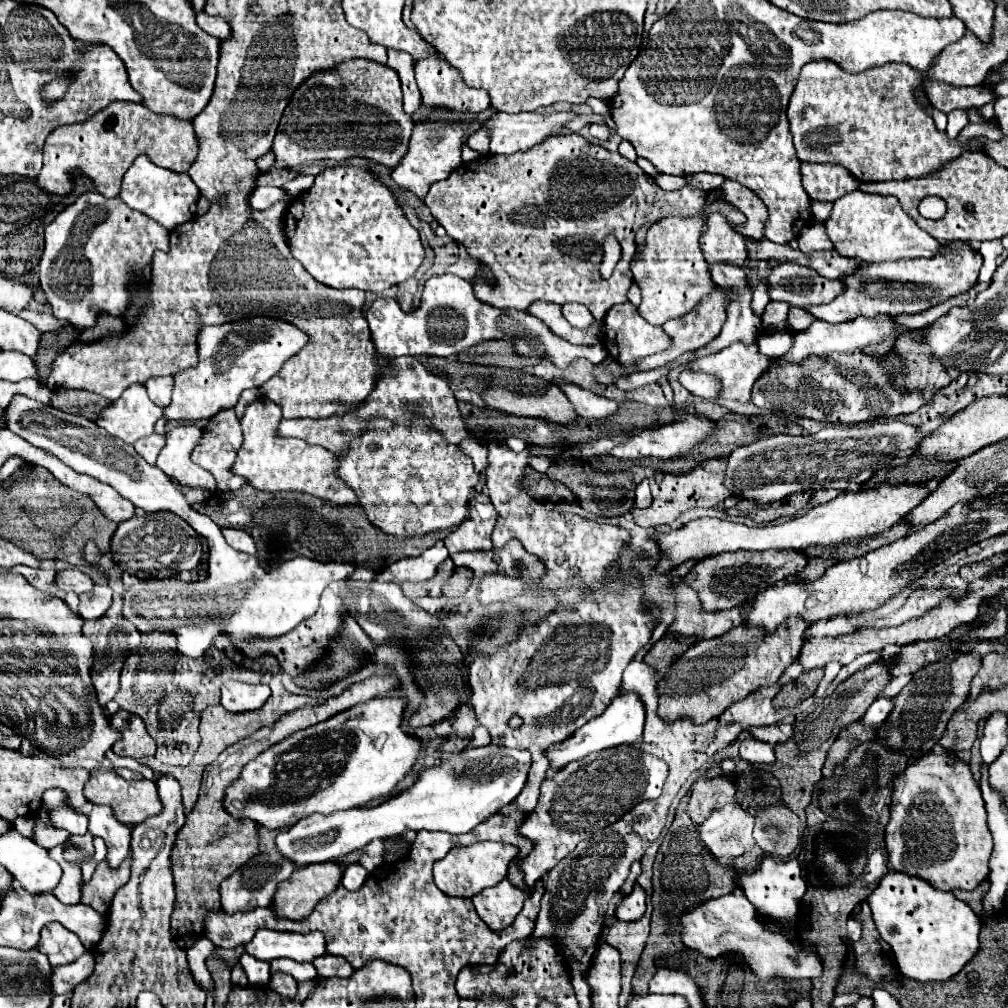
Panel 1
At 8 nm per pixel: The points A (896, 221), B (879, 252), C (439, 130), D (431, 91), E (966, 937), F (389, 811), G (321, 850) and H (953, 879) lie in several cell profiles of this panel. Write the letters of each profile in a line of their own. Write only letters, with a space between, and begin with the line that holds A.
A B
C
D
E
F G
H

